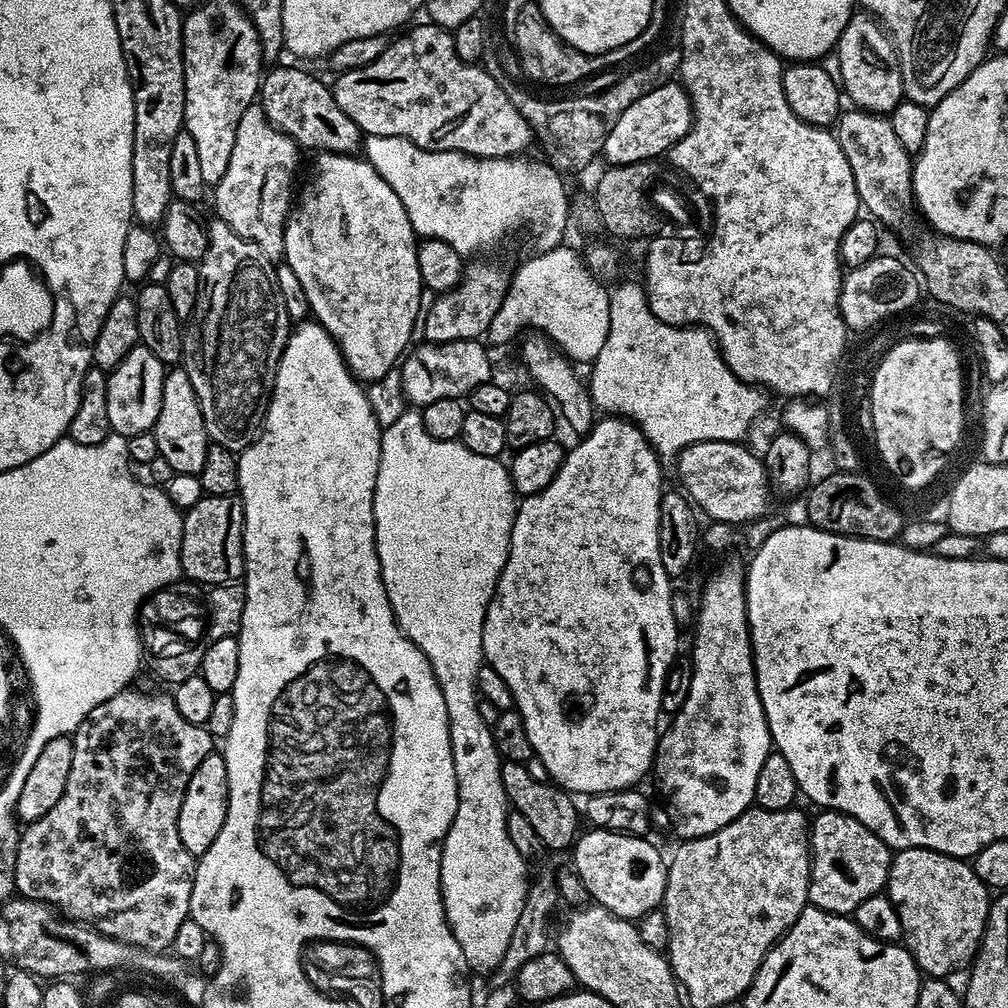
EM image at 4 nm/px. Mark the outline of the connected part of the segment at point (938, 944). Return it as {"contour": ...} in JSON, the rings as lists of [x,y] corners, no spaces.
{"contour":[[[902,848],[893,855],[886,894],[898,910],[898,922],[902,922],[903,947],[914,958],[921,973],[928,978],[948,978],[959,968],[967,969],[980,949],[980,939],[986,926],[990,890],[974,874],[971,863],[955,856],[947,856],[929,848]]]}

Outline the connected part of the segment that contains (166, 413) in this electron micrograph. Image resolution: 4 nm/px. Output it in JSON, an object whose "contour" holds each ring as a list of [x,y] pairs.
{"contour":[[[172,366],[165,371],[162,382],[162,410],[158,410],[154,431],[159,456],[170,462],[173,473],[199,476],[202,462],[206,462],[206,450],[210,441],[206,422],[202,418],[202,406],[198,406],[198,394],[194,394],[190,374],[186,374],[182,366]]]}

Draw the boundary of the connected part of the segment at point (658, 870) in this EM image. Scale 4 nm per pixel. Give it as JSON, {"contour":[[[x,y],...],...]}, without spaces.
{"contour":[[[592,828],[581,831],[571,849],[571,867],[586,886],[589,897],[623,920],[639,921],[641,916],[657,911],[664,903],[668,865],[650,841],[642,836],[628,836],[625,832]]]}

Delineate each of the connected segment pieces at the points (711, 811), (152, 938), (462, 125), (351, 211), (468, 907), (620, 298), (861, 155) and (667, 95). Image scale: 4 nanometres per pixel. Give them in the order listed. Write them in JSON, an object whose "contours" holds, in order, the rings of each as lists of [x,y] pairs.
{"contours":[[[[736,564],[722,565],[720,572],[714,573],[705,582],[704,593],[700,596],[700,608],[698,604],[694,612],[696,630],[694,629],[690,653],[690,694],[686,694],[686,702],[682,702],[682,706],[671,717],[672,725],[665,732],[663,729],[658,736],[654,777],[656,776],[656,784],[668,803],[672,824],[681,841],[714,834],[714,830],[730,826],[734,818],[753,807],[758,773],[762,771],[762,762],[766,762],[769,752],[774,748],[756,685],[745,583],[745,569]]],[[[90,710],[86,720],[83,720],[72,736],[74,746],[74,762],[70,766],[70,778],[66,778],[66,790],[62,790],[62,798],[42,818],[27,825],[19,833],[16,841],[16,865],[14,866],[14,888],[25,900],[37,900],[43,904],[51,904],[62,916],[70,920],[78,920],[82,924],[91,924],[93,928],[115,940],[133,944],[144,948],[147,952],[164,952],[171,949],[174,934],[178,934],[178,926],[190,916],[190,890],[192,889],[192,874],[194,871],[194,857],[188,853],[186,846],[182,846],[182,838],[178,834],[178,814],[182,810],[182,798],[186,794],[186,786],[190,782],[188,772],[174,772],[174,782],[142,782],[136,772],[128,772],[126,762],[108,756],[96,758],[96,712]]],[[[431,22],[423,23],[418,25],[417,28],[409,27],[407,29],[409,32],[405,36],[400,36],[397,40],[393,39],[388,48],[382,50],[382,54],[378,54],[378,58],[374,58],[374,62],[370,62],[370,66],[362,66],[349,72],[341,72],[335,77],[336,84],[331,85],[334,102],[338,102],[338,106],[342,106],[342,111],[347,116],[354,118],[354,122],[360,128],[361,133],[370,136],[397,136],[398,138],[406,138],[418,145],[419,148],[425,148],[426,150],[461,152],[467,156],[477,156],[483,160],[502,158],[503,156],[516,158],[524,154],[528,147],[533,147],[534,137],[530,126],[522,118],[522,114],[518,114],[518,110],[514,106],[514,102],[510,102],[506,90],[502,90],[502,86],[498,82],[494,82],[494,78],[490,78],[490,74],[479,63],[466,62],[462,58],[458,58],[458,50],[454,46],[454,35],[449,29],[441,28],[439,24]]],[[[320,152],[317,157],[316,177],[313,178],[312,185],[305,190],[304,197],[301,200],[299,197],[298,206],[292,208],[288,214],[288,220],[284,223],[284,255],[282,260],[283,263],[290,266],[290,270],[294,270],[298,282],[306,294],[309,313],[314,317],[315,323],[321,324],[330,334],[330,338],[334,338],[334,342],[353,376],[361,382],[371,382],[382,378],[401,363],[402,357],[409,351],[410,345],[413,343],[412,331],[415,328],[417,331],[418,321],[422,316],[422,304],[420,308],[422,285],[418,270],[418,254],[416,253],[418,237],[415,230],[410,226],[410,218],[406,214],[402,202],[398,202],[398,194],[394,194],[394,190],[390,190],[388,183],[380,177],[378,170],[374,170],[374,166],[369,160],[356,154],[347,156],[337,152]]],[[[405,410],[394,426],[383,429],[378,478],[374,486],[378,562],[394,618],[406,638],[426,654],[436,681],[440,683],[442,698],[446,698],[450,746],[458,782],[458,810],[444,839],[440,893],[450,930],[454,938],[458,938],[458,946],[462,946],[462,954],[466,954],[466,962],[473,973],[496,972],[521,917],[530,885],[529,861],[518,854],[514,842],[510,842],[510,834],[506,834],[510,805],[506,790],[502,790],[502,757],[496,749],[491,724],[478,714],[481,697],[476,691],[476,675],[485,663],[482,626],[510,554],[510,534],[514,530],[517,507],[518,493],[512,487],[512,474],[503,459],[474,454],[474,450],[466,450],[459,440],[430,438],[416,410]]],[[[628,280],[611,289],[610,328],[606,342],[596,360],[590,364],[590,391],[595,407],[639,426],[642,434],[661,458],[675,457],[686,446],[698,442],[743,441],[744,435],[764,408],[765,393],[754,384],[739,380],[726,366],[711,332],[699,326],[667,324],[653,314],[648,305],[648,293],[643,283]]],[[[863,110],[841,111],[834,125],[834,135],[850,162],[854,173],[854,186],[858,186],[858,198],[863,211],[871,219],[879,222],[885,229],[904,228],[914,216],[914,197],[912,194],[913,157],[898,142],[894,126],[887,115]]],[[[679,82],[663,84],[654,90],[650,90],[650,94],[642,94],[642,98],[638,98],[638,102],[634,102],[631,106],[626,106],[626,110],[622,110],[618,122],[614,122],[610,134],[606,134],[606,142],[602,149],[603,159],[608,159],[607,163],[612,166],[627,166],[637,164],[643,160],[655,161],[655,156],[663,157],[669,148],[672,148],[685,136],[691,125],[692,103],[683,84]]]]}

